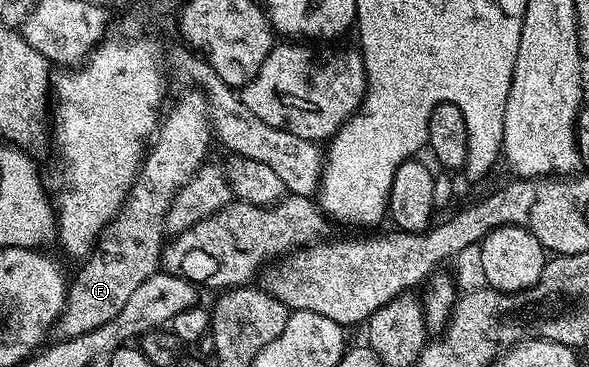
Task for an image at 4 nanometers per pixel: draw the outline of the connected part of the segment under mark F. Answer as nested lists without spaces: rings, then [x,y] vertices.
[[[196,88],[189,89],[169,110],[166,118],[161,119],[120,213],[104,229],[92,255],[83,261],[84,269],[77,274],[76,281],[71,281],[64,309],[55,323],[63,339],[98,330],[113,320],[118,310],[122,310],[122,306],[126,306],[126,301],[134,295],[134,289],[158,271],[160,254],[166,243],[166,210],[170,210],[174,194],[178,194],[178,190],[194,178],[198,169],[204,167],[210,142],[212,131],[204,93]]]

